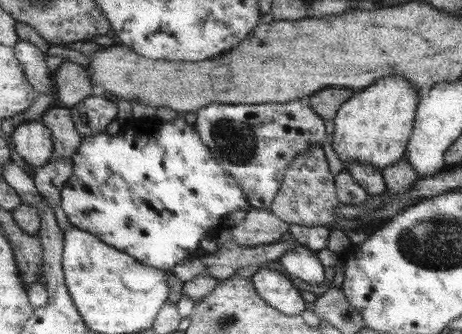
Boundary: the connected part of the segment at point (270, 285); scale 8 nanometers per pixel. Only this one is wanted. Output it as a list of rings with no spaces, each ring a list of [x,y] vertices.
[[[263,267],[263,269],[257,269],[250,279],[257,293],[280,311],[281,315],[300,315],[308,308],[299,289],[281,272]]]

